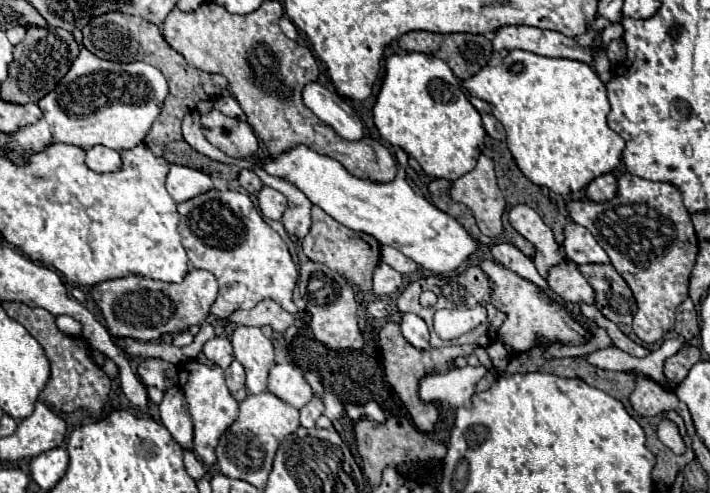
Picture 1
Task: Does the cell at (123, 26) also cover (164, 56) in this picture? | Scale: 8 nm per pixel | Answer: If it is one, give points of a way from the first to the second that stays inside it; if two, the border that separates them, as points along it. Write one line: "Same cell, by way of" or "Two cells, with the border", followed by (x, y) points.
Same cell, by way of (134, 28)

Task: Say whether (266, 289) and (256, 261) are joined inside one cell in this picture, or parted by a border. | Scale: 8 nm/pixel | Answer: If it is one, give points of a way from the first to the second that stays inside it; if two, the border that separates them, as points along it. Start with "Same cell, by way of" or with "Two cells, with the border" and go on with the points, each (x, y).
Same cell, by way of (264, 290)

